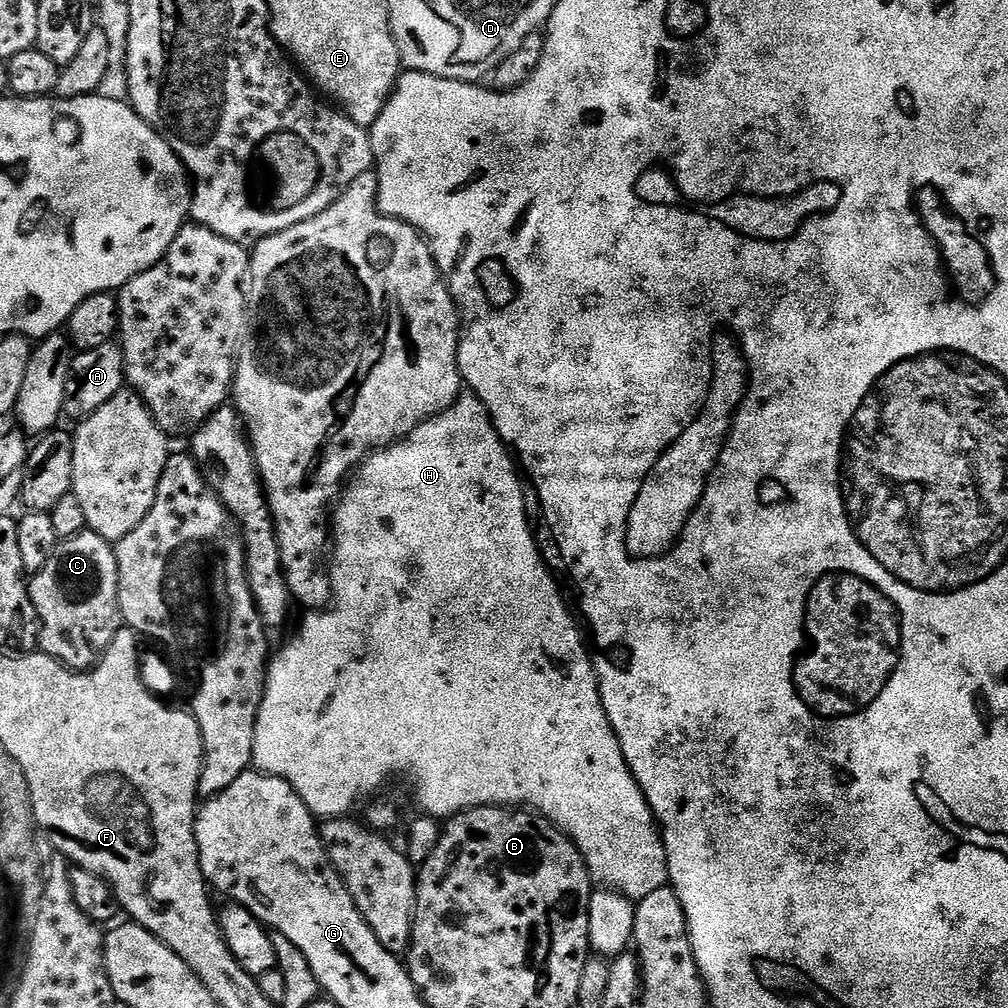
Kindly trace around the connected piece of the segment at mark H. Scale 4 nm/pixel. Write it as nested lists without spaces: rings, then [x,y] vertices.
[[[471,394],[460,395],[445,412],[430,418],[426,422],[422,422],[405,440],[399,440],[397,444],[390,444],[387,448],[381,448],[371,453],[361,463],[360,467],[355,469],[354,475],[347,481],[346,487],[343,489],[342,495],[334,508],[334,535],[330,540],[332,569],[329,567],[326,572],[330,585],[330,597],[332,596],[332,609],[329,612],[310,613],[301,622],[300,629],[296,632],[296,637],[277,656],[275,653],[271,657],[268,674],[264,677],[264,697],[260,703],[258,718],[256,719],[256,729],[254,730],[252,762],[264,775],[277,776],[287,782],[296,791],[298,798],[302,798],[302,802],[306,802],[306,806],[311,810],[312,815],[317,818],[347,817],[351,813],[348,811],[359,800],[364,800],[367,796],[374,795],[387,780],[392,780],[395,776],[405,776],[412,783],[412,796],[416,799],[417,806],[421,808],[419,811],[428,817],[451,818],[459,814],[459,812],[465,812],[471,808],[511,808],[513,810],[521,808],[531,810],[537,816],[545,816],[558,831],[563,832],[576,845],[577,850],[582,854],[584,864],[588,868],[589,876],[592,877],[597,885],[614,892],[620,892],[628,900],[639,902],[642,898],[646,898],[646,894],[654,894],[654,890],[658,890],[668,884],[664,838],[660,835],[656,817],[651,806],[648,805],[648,799],[644,797],[644,792],[640,788],[640,781],[634,775],[629,761],[624,759],[622,746],[614,734],[611,722],[606,718],[606,710],[600,701],[600,683],[596,680],[596,672],[592,668],[589,645],[586,643],[585,637],[582,635],[569,605],[564,597],[560,595],[560,586],[556,577],[548,571],[548,565],[544,557],[540,555],[540,548],[536,545],[536,537],[532,535],[532,526],[528,523],[528,511],[524,505],[524,493],[524,485],[521,477],[518,475],[517,465],[514,463],[509,449],[500,440],[500,436],[497,434],[492,420],[488,416],[486,406],[477,396]]]

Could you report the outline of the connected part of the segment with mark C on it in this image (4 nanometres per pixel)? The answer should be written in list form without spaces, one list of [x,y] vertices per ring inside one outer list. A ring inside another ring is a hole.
[[[85,530],[74,538],[61,540],[50,562],[42,566],[38,575],[31,577],[28,593],[32,596],[32,605],[36,608],[36,618],[40,625],[39,651],[45,652],[47,656],[53,656],[66,668],[91,669],[110,646],[114,634],[122,627],[116,549],[106,538],[93,532]]]

